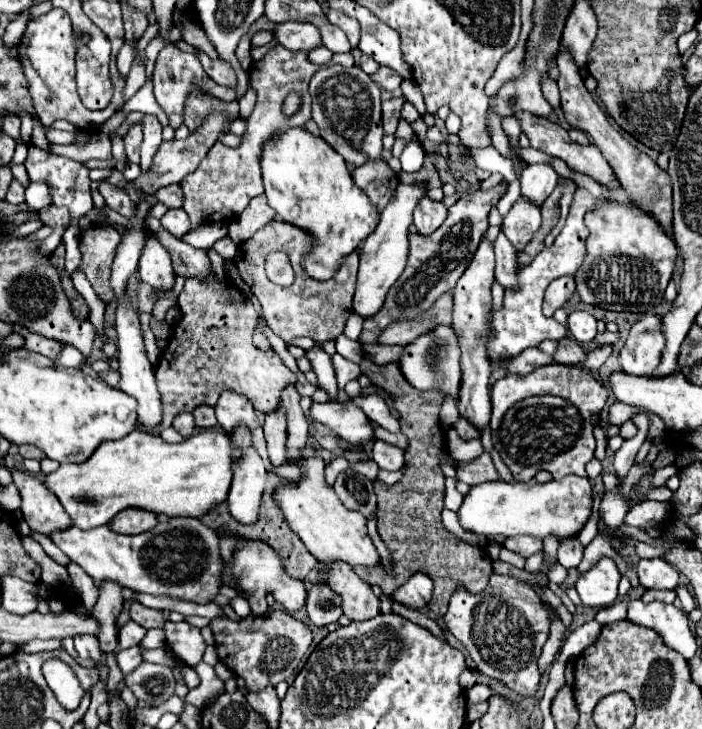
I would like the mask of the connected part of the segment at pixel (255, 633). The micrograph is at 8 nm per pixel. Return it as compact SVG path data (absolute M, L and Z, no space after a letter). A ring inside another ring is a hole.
M276 609L262 619L240 619L216 617L210 621L210 629L216 639L216 651L220 663L224 663L236 677L246 681L246 689L256 693L268 685L278 685L294 677L300 659L312 643L312 631L306 623L298 621L294 615Z

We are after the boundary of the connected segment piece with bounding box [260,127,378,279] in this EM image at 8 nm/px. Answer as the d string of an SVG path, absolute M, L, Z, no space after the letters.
M290 127L272 135L262 147L260 169L264 193L276 215L282 221L300 225L300 229L310 231L314 237L312 253L304 259L304 269L310 277L332 277L342 257L354 251L358 243L376 229L376 207L372 207L368 197L354 185L344 159L306 127Z

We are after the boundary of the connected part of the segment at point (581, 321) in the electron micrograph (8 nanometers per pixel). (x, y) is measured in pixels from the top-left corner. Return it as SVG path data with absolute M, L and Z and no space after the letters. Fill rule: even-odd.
M572 311L568 315L568 331L580 343L590 343L596 335L596 319L586 311Z

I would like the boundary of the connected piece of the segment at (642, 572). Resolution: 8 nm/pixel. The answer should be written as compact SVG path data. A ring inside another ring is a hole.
M640 559L638 577L646 589L676 589L678 571L668 561L656 559Z

